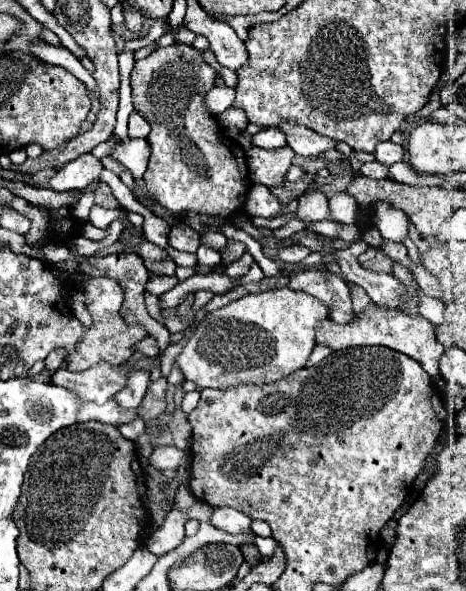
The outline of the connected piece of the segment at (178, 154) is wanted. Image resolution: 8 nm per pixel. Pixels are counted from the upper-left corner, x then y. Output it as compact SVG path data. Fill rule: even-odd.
M173 43L169 47L153 51L149 57L135 63L131 71L131 91L135 111L151 125L151 133L147 135L147 143L151 145L151 157L149 167L145 171L149 195L173 213L195 211L209 217L227 219L243 207L251 181L247 175L245 151L233 139L229 139L219 127L217 119L203 109L203 97L215 85L215 79L217 73L203 61L201 51L191 45Z

